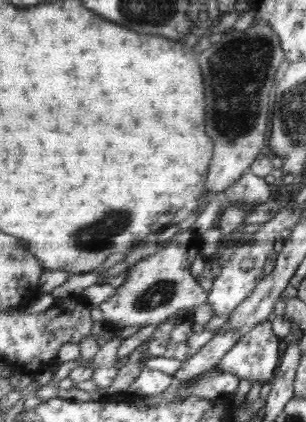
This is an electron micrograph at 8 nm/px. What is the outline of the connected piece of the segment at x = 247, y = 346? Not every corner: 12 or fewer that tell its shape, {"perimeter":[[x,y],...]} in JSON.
{"perimeter":[[270,322],[243,334],[213,367],[271,382],[281,361]]}

